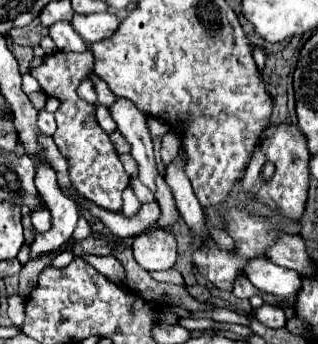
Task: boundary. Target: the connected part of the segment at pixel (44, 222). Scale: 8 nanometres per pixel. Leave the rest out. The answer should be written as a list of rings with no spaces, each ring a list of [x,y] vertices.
[[[39,210],[39,212],[33,212],[31,214],[31,222],[33,222],[33,228],[37,234],[43,234],[51,228],[51,214],[49,210]]]

